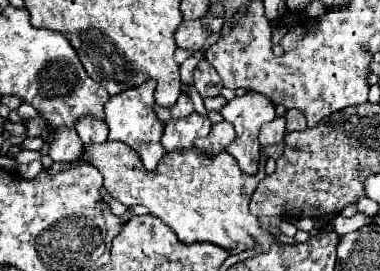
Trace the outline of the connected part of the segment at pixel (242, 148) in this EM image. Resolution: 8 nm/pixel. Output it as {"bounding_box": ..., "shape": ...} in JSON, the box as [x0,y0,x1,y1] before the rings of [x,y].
{"bounding_box":[221,90,277,174],"shape":[[[249,90],[241,98],[229,100],[223,108],[221,114],[227,122],[233,124],[235,128],[235,142],[225,148],[229,152],[239,168],[247,174],[255,174],[259,168],[259,130],[265,122],[271,122],[277,118],[275,114],[275,104],[259,92]]]}

